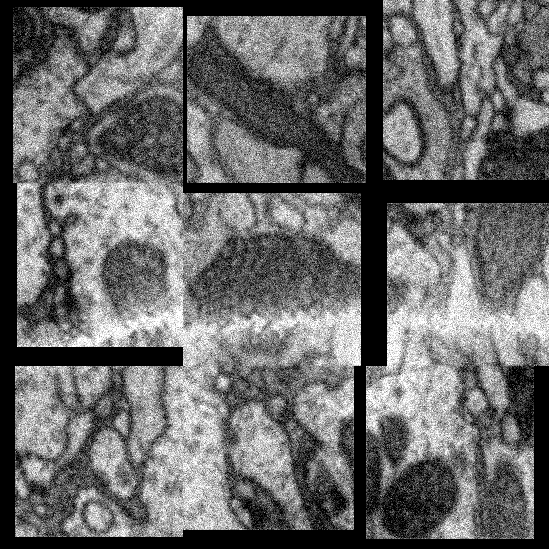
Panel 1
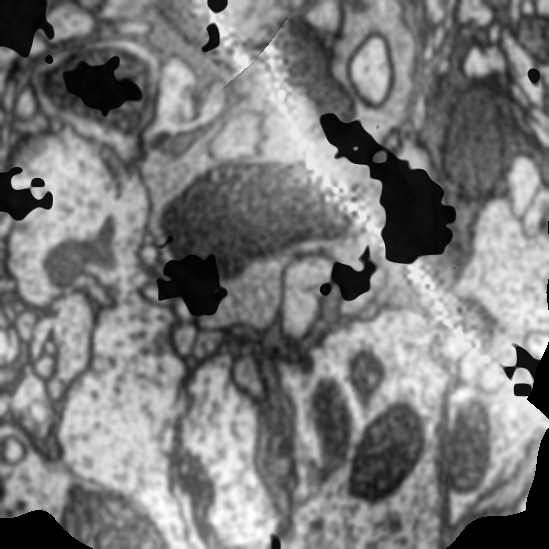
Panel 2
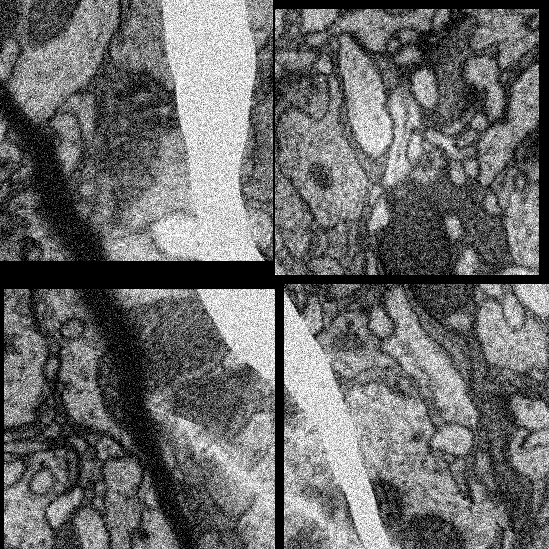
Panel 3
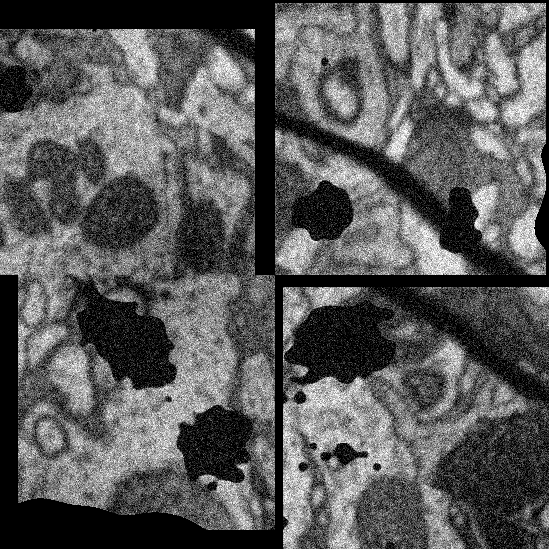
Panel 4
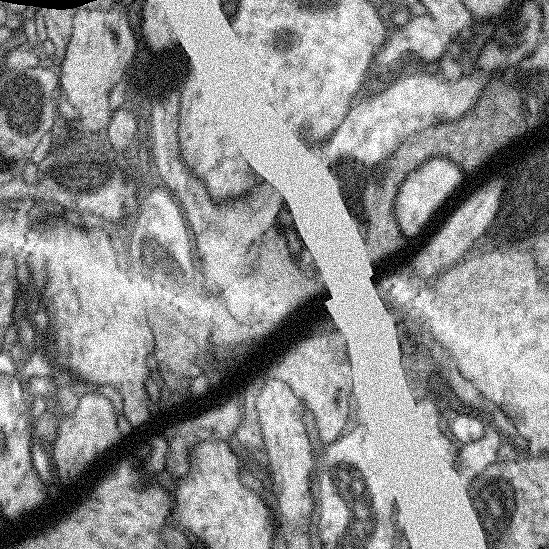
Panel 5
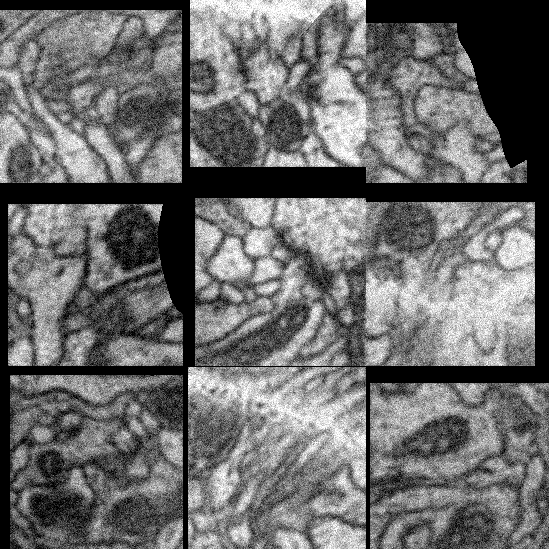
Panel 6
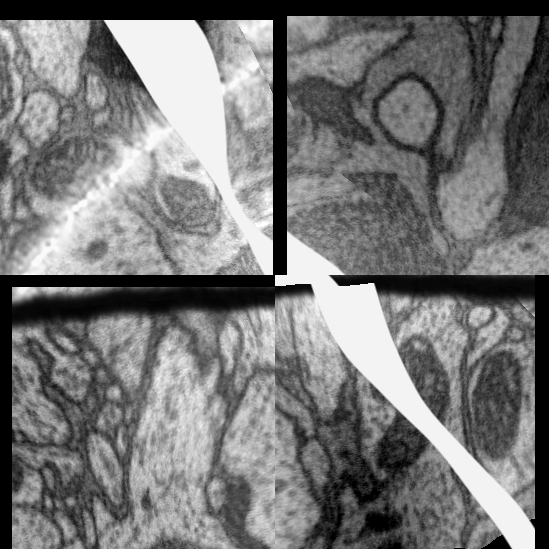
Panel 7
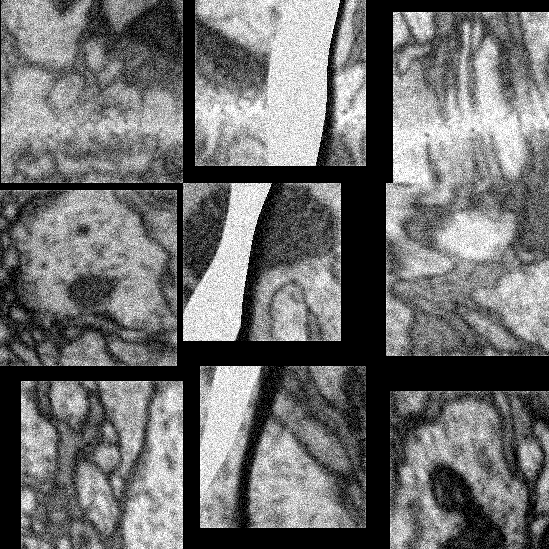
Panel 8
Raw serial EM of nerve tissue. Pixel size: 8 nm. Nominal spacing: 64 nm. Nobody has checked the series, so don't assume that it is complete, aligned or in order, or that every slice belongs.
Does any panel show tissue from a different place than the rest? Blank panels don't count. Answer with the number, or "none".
6

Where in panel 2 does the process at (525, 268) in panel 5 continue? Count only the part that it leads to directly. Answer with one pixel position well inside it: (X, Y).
(509, 274)

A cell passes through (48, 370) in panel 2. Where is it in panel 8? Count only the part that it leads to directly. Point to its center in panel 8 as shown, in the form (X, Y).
(107, 456)

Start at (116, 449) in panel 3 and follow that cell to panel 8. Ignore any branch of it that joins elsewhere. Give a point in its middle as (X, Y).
(47, 353)

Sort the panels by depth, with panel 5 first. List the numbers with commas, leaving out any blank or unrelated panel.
5, 7, 8, 2, 1, 4, 3

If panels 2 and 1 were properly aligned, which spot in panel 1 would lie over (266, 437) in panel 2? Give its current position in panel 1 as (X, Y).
(306, 462)

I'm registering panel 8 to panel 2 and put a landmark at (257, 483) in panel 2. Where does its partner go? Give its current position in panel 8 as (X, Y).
(321, 505)

